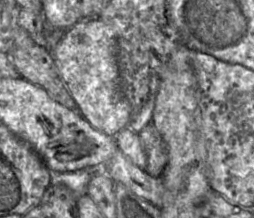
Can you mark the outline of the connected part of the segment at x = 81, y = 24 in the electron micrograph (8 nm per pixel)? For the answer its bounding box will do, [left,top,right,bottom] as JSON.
[51,16,132,136]

